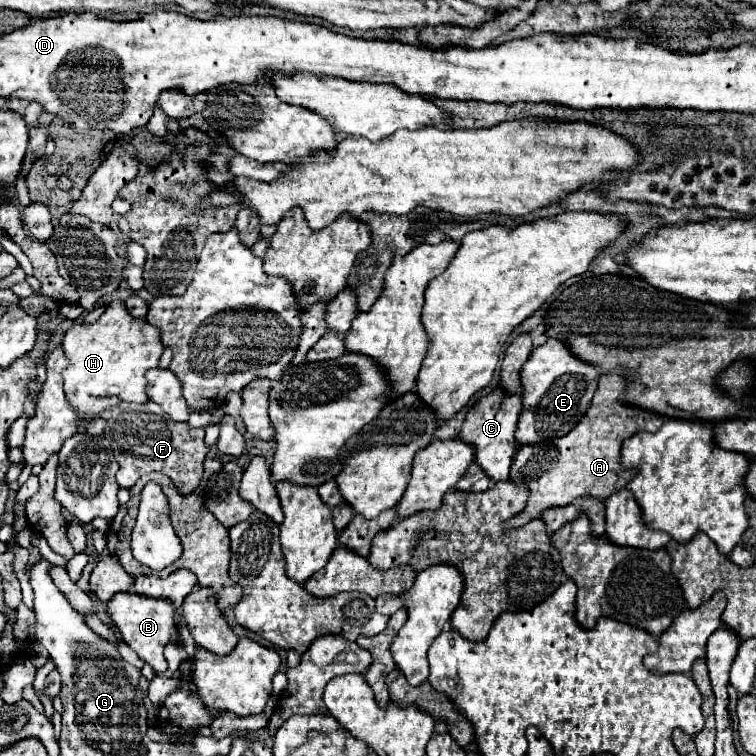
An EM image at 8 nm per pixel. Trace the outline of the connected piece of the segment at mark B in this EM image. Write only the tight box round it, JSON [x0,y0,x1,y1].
[107,593,179,673]

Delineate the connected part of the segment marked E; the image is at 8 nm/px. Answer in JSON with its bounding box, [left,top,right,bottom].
[517,339,601,443]

